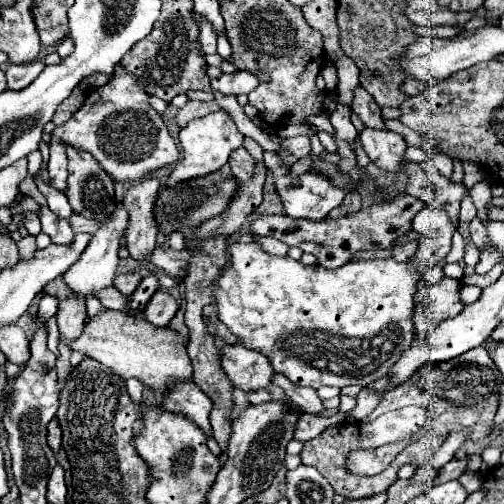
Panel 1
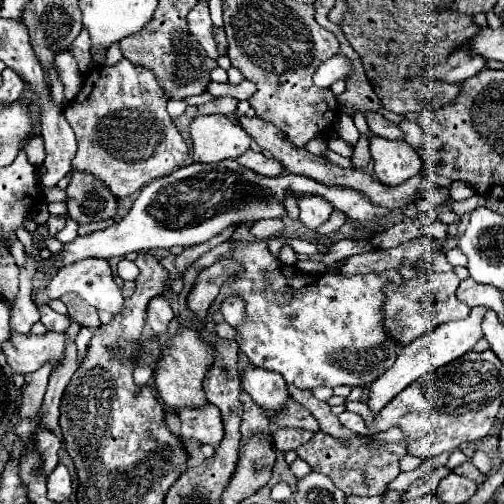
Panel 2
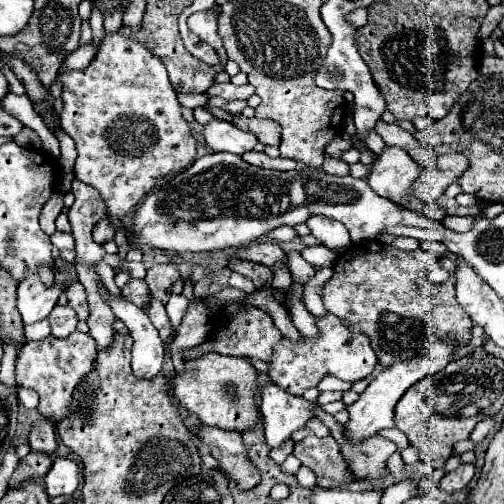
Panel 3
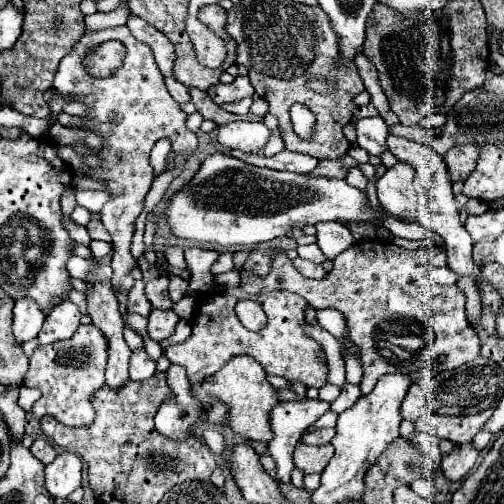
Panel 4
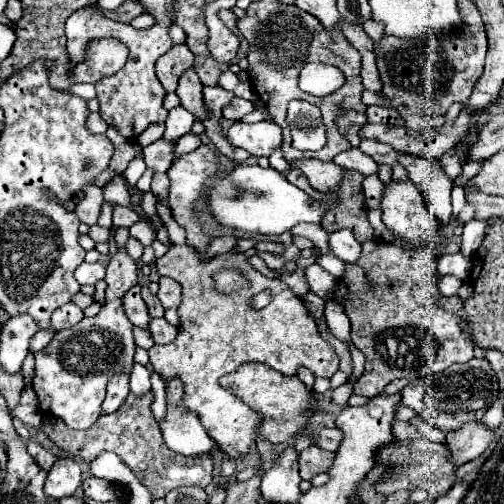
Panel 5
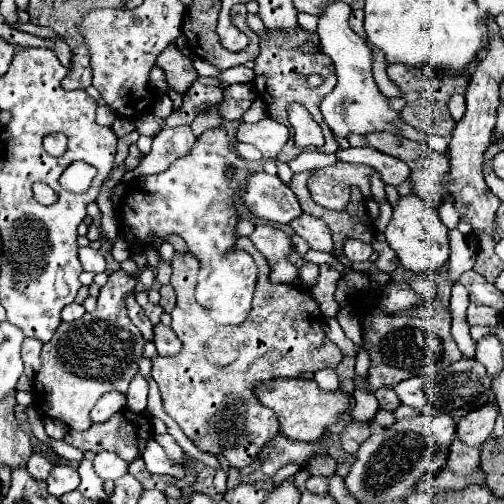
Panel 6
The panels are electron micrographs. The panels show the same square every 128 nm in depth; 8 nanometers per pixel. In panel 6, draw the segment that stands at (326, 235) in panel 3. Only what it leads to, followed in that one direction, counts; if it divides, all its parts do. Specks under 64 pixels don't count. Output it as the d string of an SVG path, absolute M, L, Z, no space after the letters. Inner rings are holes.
M344 240L342 252L350 262L366 262L372 254L372 246L364 244L360 240Z

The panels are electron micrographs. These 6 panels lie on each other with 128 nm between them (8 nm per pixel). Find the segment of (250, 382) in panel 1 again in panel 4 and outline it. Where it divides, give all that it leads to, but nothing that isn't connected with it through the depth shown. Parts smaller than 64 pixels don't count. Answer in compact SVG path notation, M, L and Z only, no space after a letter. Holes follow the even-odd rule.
M294 400L280 402L270 412L270 426L274 438L268 442L268 454L276 460L276 480L290 484L290 472L294 468L292 452L300 436L330 408L324 400Z

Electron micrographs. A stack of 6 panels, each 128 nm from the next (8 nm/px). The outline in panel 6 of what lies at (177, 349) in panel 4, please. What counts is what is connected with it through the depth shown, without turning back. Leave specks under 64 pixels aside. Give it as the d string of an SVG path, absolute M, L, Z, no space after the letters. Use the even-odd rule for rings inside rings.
M238 238L236 248L248 252L256 266L258 266L258 284L254 290L252 300L252 312L248 318L238 326L222 326L216 324L208 310L204 310L196 298L196 276L198 276L200 264L196 256L190 252L176 252L170 266L172 276L170 284L174 286L178 294L176 308L172 310L172 330L182 340L182 350L174 356L156 356L152 358L152 378L156 380L164 410L170 418L176 420L176 424L182 428L182 432L204 452L210 454L222 454L230 466L234 468L246 468L256 460L262 446L278 434L276 414L262 404L256 404L256 396L252 396L252 388L258 380L272 380L272 378L296 378L302 372L318 372L322 368L336 368L342 360L340 348L326 338L320 314L320 306L316 300L312 300L310 292L302 292L292 284L272 284L268 278L268 264L266 258L254 248L254 244L248 238Z

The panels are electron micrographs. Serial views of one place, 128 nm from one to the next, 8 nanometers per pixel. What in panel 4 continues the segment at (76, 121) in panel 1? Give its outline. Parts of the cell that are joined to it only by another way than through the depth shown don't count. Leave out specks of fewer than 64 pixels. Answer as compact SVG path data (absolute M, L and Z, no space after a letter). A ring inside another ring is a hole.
M116 26L100 32L84 32L82 40L74 46L74 50L60 60L58 72L52 82L52 90L64 98L76 100L86 104L86 118L88 122L82 124L82 130L88 130L96 136L102 138L102 150L92 152L86 142L74 142L72 148L78 152L80 158L86 154L94 154L100 160L100 166L90 170L88 176L94 180L100 180L106 184L106 192L112 196L110 202L104 204L100 210L100 222L106 226L106 230L112 234L112 246L114 246L114 256L112 256L112 284L118 284L120 290L126 294L128 288L132 288L134 278L130 276L130 270L136 266L132 254L130 254L130 244L136 228L136 218L140 216L144 208L144 196L152 188L154 178L158 176L150 164L150 152L152 146L168 138L172 144L172 150L166 156L166 166L162 172L168 172L174 168L174 156L184 154L186 158L192 156L192 152L198 146L198 138L194 132L186 128L186 112L180 110L180 104L174 102L174 98L168 94L164 76L158 70L158 64L154 60L152 50L138 42L126 26ZM108 40L118 40L126 48L124 62L116 68L116 72L108 78L94 78L84 70L82 60L94 52L94 46L108 42Z

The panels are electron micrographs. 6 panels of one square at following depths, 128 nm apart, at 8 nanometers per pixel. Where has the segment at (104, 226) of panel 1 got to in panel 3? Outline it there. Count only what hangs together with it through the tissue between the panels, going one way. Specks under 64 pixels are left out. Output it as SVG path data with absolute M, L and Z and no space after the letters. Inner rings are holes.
M36 274L24 276L18 286L18 310L22 314L24 324L32 324L36 320L44 320L52 308L56 306L60 294L72 284L72 280L54 282L50 288L40 282ZM100 284L100 294L104 302L112 308L114 316L126 324L134 338L132 346L132 370L136 378L154 378L164 364L164 344L148 320L148 314L124 300L122 296L112 296L104 284Z

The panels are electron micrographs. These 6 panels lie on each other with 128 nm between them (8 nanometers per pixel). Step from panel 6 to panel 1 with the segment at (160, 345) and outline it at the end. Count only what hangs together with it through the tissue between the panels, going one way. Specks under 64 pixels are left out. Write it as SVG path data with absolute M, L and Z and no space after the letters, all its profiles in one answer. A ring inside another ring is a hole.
M158 290L144 308L144 318L154 326L168 326L168 322L178 312L178 302L168 292Z

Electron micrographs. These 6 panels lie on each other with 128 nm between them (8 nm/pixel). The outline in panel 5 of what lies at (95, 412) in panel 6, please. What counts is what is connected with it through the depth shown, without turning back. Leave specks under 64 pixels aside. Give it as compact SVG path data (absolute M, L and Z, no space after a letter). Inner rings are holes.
M118 372L118 374L114 374L114 376L110 378L110 382L108 382L108 392L106 392L106 400L104 400L104 404L102 404L102 412L116 412L116 410L124 404L126 396L128 396L128 392L130 392L128 378L130 378L128 372Z

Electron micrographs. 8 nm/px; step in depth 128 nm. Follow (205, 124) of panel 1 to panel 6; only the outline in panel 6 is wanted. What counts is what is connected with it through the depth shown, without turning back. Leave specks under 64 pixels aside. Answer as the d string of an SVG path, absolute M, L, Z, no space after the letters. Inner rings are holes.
M270 118L256 124L242 122L236 130L236 140L256 146L266 160L274 160L288 140L288 128Z

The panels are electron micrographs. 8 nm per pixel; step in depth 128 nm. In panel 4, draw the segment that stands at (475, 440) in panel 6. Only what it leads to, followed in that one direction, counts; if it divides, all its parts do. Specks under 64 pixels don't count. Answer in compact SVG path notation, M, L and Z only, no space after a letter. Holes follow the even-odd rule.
M472 444L460 446L460 450L454 454L444 454L444 460L442 460L444 478L450 482L464 480L464 476L468 476L470 470L474 468L478 454L480 452L476 448L472 448Z

